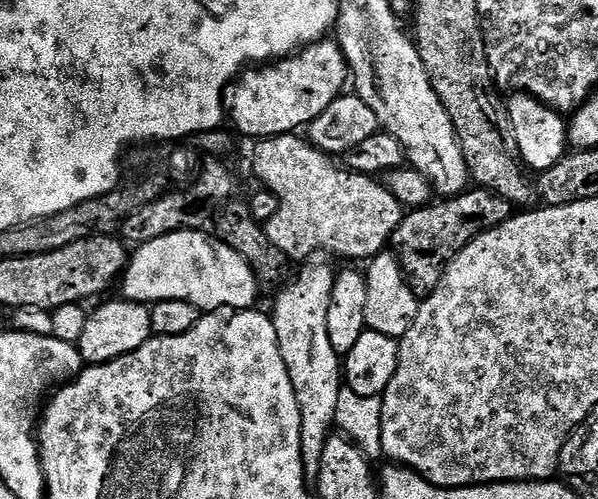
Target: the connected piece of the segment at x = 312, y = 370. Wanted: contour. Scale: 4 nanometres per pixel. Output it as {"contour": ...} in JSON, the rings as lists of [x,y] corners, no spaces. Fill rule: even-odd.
{"contour":[[[309,259],[304,262],[305,266],[297,273],[297,278],[282,291],[277,297],[277,302],[271,308],[271,316],[273,318],[273,326],[277,332],[277,342],[279,343],[279,351],[283,355],[283,363],[287,363],[287,375],[291,375],[291,387],[295,387],[295,395],[299,403],[299,415],[301,416],[301,450],[303,451],[303,467],[305,468],[306,478],[316,479],[321,471],[321,460],[323,459],[323,447],[327,447],[327,439],[334,432],[337,420],[335,419],[335,407],[339,407],[339,391],[343,387],[343,361],[335,351],[335,347],[331,347],[331,339],[327,336],[327,307],[331,307],[331,291],[333,290],[333,279],[335,269],[332,269],[325,261],[313,261],[317,259]]]}

